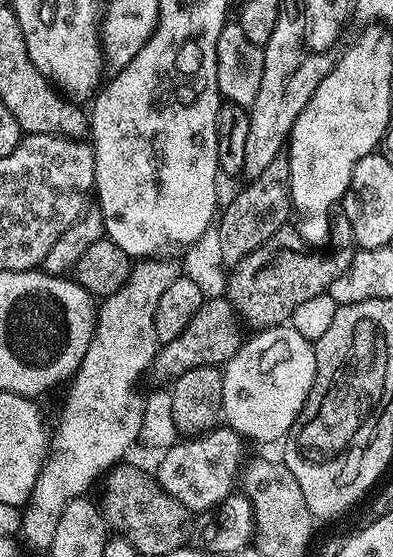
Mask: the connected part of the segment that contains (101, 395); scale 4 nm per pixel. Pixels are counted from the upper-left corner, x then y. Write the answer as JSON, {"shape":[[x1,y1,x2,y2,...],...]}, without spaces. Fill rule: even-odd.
{"shape":[[142,258,131,267,126,280,111,296,101,301,96,312,94,337,80,362,77,372,69,381,70,389,66,392,66,401,62,404,59,424,52,428,48,440,48,455,42,466,42,472,36,478,36,486,30,499,24,505,20,516,21,531,30,532,33,528,46,528,47,533,54,533,60,523,61,512,66,504,78,497,85,497,96,481,123,459,122,456,134,444,134,439,143,431,142,410,143,397,134,393,134,382,138,375,145,373,154,363,160,347,153,328,153,315,157,300,174,279,180,276,180,264,175,260,156,260,158,258]]}

